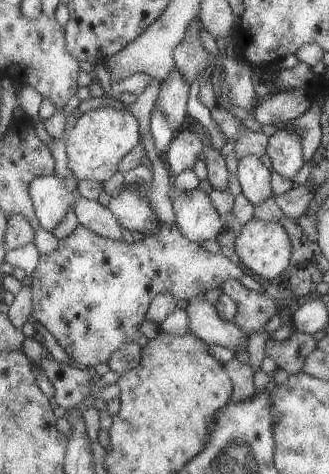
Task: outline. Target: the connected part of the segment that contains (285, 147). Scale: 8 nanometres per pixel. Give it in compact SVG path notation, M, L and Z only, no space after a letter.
M276 130L268 138L266 152L272 160L272 168L285 178L296 176L304 166L304 148L293 132Z

